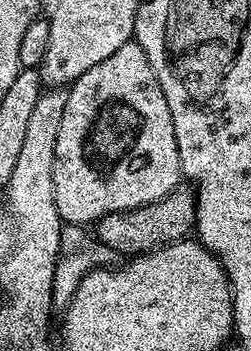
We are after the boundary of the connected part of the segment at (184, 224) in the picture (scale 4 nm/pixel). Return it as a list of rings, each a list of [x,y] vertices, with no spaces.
[[[176,188],[164,199],[140,209],[126,209],[123,213],[104,215],[93,226],[92,233],[104,247],[111,248],[126,259],[140,257],[143,253],[152,253],[164,245],[171,245],[177,241],[185,241],[195,232],[198,224],[198,203],[195,194],[187,189]]]

